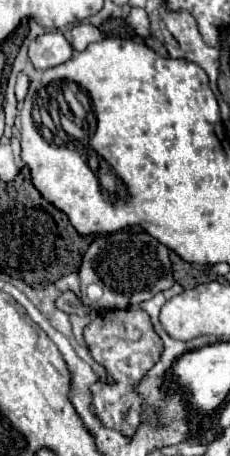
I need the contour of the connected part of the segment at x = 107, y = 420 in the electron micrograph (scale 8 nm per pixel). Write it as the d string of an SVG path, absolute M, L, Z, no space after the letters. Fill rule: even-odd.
M129 308L127 310L107 310L107 312L95 316L95 320L85 328L83 336L85 336L87 348L93 356L93 360L99 362L113 380L113 382L97 380L91 386L91 394L93 394L91 410L95 412L95 416L101 420L101 424L105 428L113 428L121 434L127 434L127 438L129 438L141 426L141 416L143 416L143 406L145 406L145 400L137 392L137 386L143 380L145 372L159 358L163 344L161 344L159 336L155 334L149 316L143 310L129 310Z

